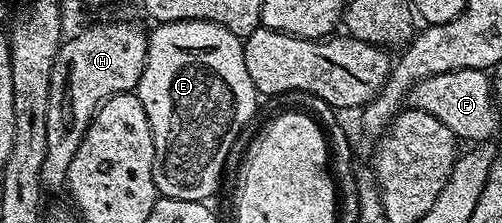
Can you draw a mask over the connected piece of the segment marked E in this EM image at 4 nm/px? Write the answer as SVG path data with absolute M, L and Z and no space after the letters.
M173 21L172 23L160 23L150 32L147 41L147 60L145 69L139 78L137 94L141 105L145 105L145 117L149 117L149 125L153 133L153 181L155 190L162 198L180 199L181 201L193 201L201 203L210 200L210 195L219 187L219 178L224 178L224 167L226 165L226 155L229 153L230 146L239 133L243 130L244 125L256 118L257 115L257 92L253 85L253 77L249 77L249 69L245 69L245 53L243 52L243 39L238 35L229 33L216 23L209 21Z

